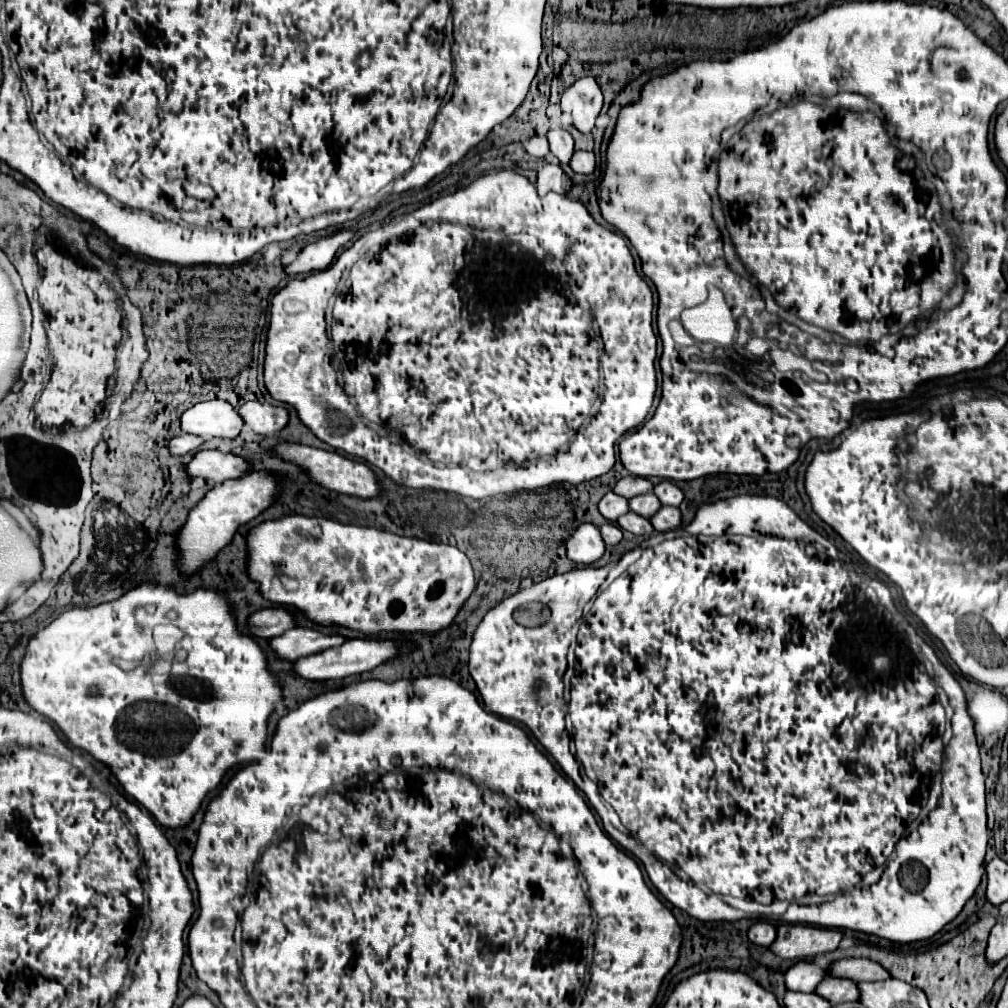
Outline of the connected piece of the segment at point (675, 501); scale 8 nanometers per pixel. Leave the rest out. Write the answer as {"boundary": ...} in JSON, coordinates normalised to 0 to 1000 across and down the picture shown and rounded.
{"boundary":[[[658,476],[650,482],[650,490],[656,496],[656,500],[664,500],[664,502],[674,502],[678,498],[678,488],[674,482],[670,482],[664,476]]]}

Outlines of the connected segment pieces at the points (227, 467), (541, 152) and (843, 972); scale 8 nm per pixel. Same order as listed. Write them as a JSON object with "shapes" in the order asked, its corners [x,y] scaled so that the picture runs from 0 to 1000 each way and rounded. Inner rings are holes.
{"shapes":[[[[199,446],[186,460],[189,474],[203,474],[207,480],[219,480],[229,474],[239,474],[249,468],[251,460],[237,450],[217,448],[217,446]]],[[[535,135],[527,137],[525,143],[523,143],[523,151],[525,151],[527,155],[541,157],[541,155],[545,153],[545,141],[543,141],[543,137],[535,137]]],[[[842,950],[842,952],[830,952],[824,956],[824,968],[832,970],[844,970],[848,974],[868,974],[868,972],[880,972],[884,966],[872,958],[866,952],[852,952],[852,950]]]]}

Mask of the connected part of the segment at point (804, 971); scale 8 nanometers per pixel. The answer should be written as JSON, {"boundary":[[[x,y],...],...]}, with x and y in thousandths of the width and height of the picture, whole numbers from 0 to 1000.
{"boundary":[[[793,952],[779,964],[781,982],[789,984],[809,984],[811,976],[822,968],[820,960],[811,958],[805,952]]]}

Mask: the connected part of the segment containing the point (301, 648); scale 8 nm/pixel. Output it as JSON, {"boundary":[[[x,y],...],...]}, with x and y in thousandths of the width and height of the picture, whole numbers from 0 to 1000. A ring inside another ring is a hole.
{"boundary":[[[291,623],[275,633],[269,635],[269,643],[283,655],[297,655],[307,649],[320,647],[330,641],[338,641],[344,637],[342,631],[338,629],[320,629],[314,623]]]}

